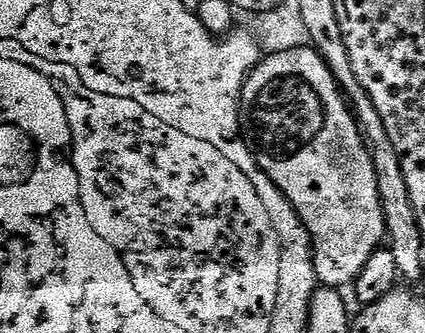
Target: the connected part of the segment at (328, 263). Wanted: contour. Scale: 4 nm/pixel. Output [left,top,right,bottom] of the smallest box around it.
[239,45,385,288]

